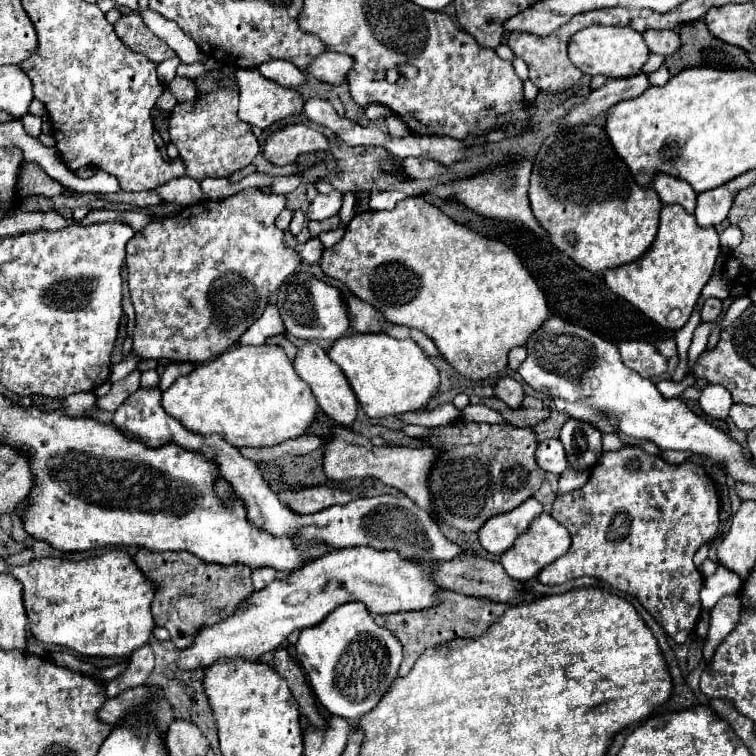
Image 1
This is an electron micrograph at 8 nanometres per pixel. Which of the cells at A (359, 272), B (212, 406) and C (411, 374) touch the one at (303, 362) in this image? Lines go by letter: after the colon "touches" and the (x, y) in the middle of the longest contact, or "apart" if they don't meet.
A: apart
B: touches (307, 384)
C: touches (345, 377)

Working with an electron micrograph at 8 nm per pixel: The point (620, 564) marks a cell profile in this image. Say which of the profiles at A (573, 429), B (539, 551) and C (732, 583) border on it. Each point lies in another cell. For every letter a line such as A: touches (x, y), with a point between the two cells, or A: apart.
A: touches (597, 461)
B: touches (566, 550)
C: touches (699, 594)

